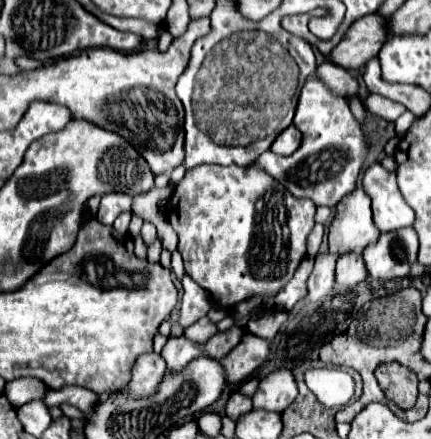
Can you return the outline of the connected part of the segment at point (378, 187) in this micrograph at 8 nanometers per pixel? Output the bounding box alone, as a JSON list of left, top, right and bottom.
[363,162,415,232]

